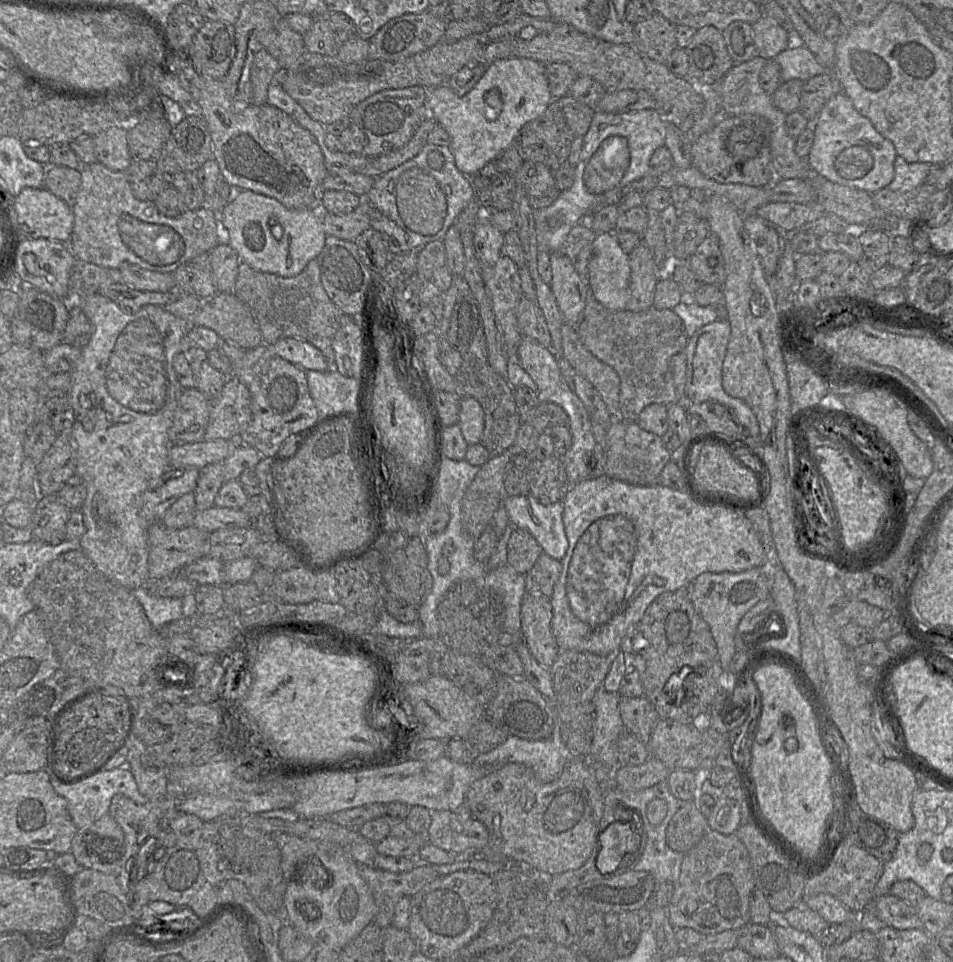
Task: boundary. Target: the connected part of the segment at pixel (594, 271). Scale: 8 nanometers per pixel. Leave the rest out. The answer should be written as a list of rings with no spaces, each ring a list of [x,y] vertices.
[[[614,232],[598,233],[592,245],[587,275],[587,282],[596,300],[610,310],[626,310],[630,298],[630,273],[629,255],[621,248]]]

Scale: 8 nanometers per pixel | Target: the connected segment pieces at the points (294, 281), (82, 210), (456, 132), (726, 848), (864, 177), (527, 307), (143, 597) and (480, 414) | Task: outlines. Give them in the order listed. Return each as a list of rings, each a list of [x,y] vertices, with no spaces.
[[[316,258],[293,277],[260,272],[241,262],[233,293],[250,308],[259,325],[263,344],[273,345],[283,337],[299,338],[319,349],[328,367],[334,367],[332,338],[341,326],[343,313],[324,290]]]
[[[96,162],[83,165],[80,173],[82,183],[72,208],[74,225],[68,246],[75,258],[81,262],[105,269],[119,269],[121,264],[131,263],[156,272],[173,273],[185,262],[203,253],[210,253],[223,241],[219,214],[207,203],[199,209],[188,210],[179,217],[171,218],[163,215],[154,202],[135,198],[124,172],[112,171]]]
[[[529,58],[494,61],[464,96],[458,96],[447,84],[426,89],[429,114],[449,134],[456,167],[467,177],[512,145],[521,128],[540,116],[554,100],[545,65]]]
[[[709,829],[699,843],[684,856],[680,877],[674,883],[674,892],[667,906],[670,923],[675,929],[692,928],[703,936],[738,930],[751,922],[750,894],[754,888],[751,860],[743,842],[735,833],[724,835]]]
[[[844,92],[826,102],[812,125],[814,139],[807,163],[813,173],[870,194],[888,187],[894,178],[895,147],[877,132],[868,118],[858,113]]]
[[[523,296],[516,308],[516,318],[523,337],[531,338],[550,348],[550,332],[543,312],[535,301]]]
[[[143,586],[132,591],[155,629],[162,629],[183,617],[181,598],[164,598],[150,594]]]
[[[461,397],[457,424],[468,445],[481,443],[484,431],[484,411],[477,400]]]

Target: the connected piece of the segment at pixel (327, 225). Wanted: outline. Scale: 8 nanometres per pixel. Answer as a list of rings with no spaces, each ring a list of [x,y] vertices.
[[[362,198],[362,202],[351,213],[336,215],[322,212],[323,228],[326,235],[342,240],[354,241],[363,231],[370,228],[370,203]]]

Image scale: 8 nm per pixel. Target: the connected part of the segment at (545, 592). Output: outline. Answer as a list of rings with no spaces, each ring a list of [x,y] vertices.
[[[542,553],[525,575],[526,592],[550,598],[561,571],[562,562],[560,560]]]

